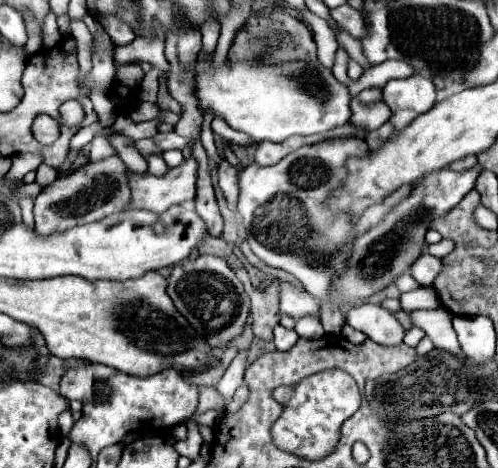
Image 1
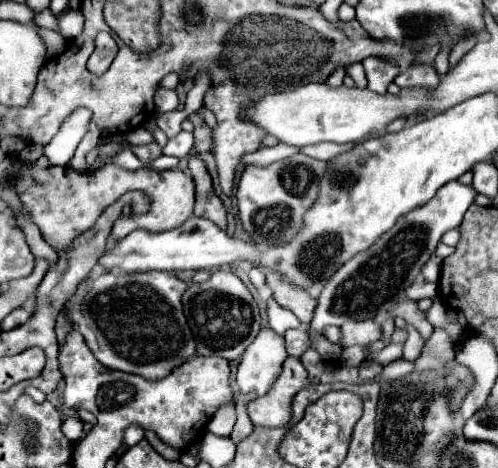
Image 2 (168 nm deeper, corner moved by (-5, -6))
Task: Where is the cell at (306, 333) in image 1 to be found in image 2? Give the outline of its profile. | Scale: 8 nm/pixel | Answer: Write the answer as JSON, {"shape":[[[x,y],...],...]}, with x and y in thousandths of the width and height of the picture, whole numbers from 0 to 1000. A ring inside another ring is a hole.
{"shape":[[[920,387],[888,395],[859,434],[811,455],[795,472],[795,481],[775,494],[751,524],[711,545],[711,553],[695,558],[663,592],[647,630],[639,635],[639,656],[622,690],[622,712],[647,716],[651,699],[659,694],[683,699],[699,682],[751,682],[755,673],[783,665],[811,635],[811,618],[819,618],[839,596],[847,566],[876,536],[884,506],[928,476],[928,464],[936,447],[952,434],[956,417],[960,412],[948,395],[928,395]]]}

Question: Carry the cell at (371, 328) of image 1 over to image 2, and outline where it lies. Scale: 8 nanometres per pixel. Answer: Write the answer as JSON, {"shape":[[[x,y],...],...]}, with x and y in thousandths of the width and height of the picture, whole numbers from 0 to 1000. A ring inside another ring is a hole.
{"shape":[[[747,682],[735,686],[699,686],[687,694],[687,716],[691,716],[691,741],[703,737],[743,737],[759,724],[767,724],[767,699],[751,690]]]}

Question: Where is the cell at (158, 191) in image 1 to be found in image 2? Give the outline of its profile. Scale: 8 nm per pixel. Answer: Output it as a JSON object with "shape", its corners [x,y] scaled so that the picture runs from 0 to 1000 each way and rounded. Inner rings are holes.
{"shape":[[[48,353],[44,365],[12,387],[20,395],[48,442],[60,451],[68,476],[80,485],[84,506],[104,524],[120,532],[137,532],[149,515],[153,502],[165,494],[181,489],[197,459],[205,455],[217,434],[229,434],[241,417],[253,408],[285,408],[301,421],[301,447],[289,459],[265,459],[265,455],[245,455],[241,468],[233,468],[221,515],[249,511],[261,494],[269,489],[293,489],[293,494],[337,494],[357,481],[365,481],[390,447],[390,387],[382,374],[373,374],[361,361],[341,361],[341,365],[313,365],[301,357],[277,361],[277,365],[253,365],[233,353],[209,353],[193,365],[177,370],[157,370],[141,357],[96,357],[96,361],[76,361],[68,353]]]}

